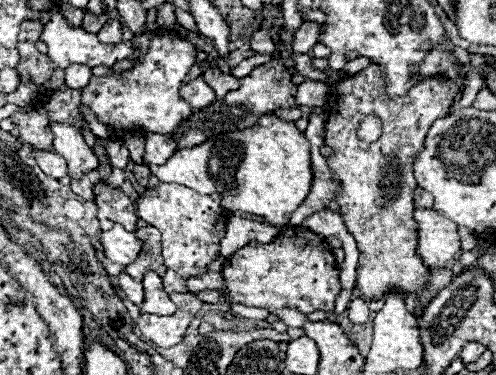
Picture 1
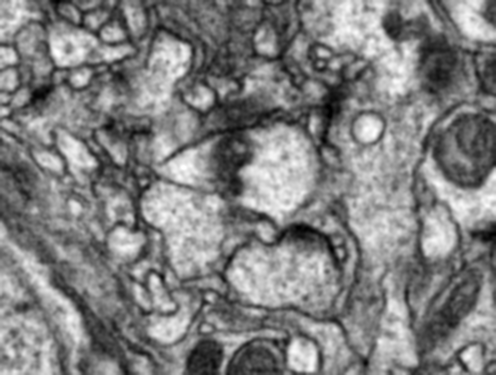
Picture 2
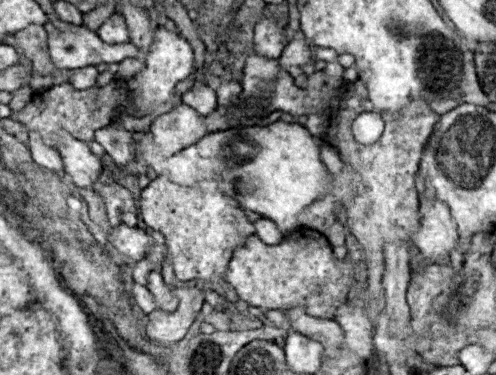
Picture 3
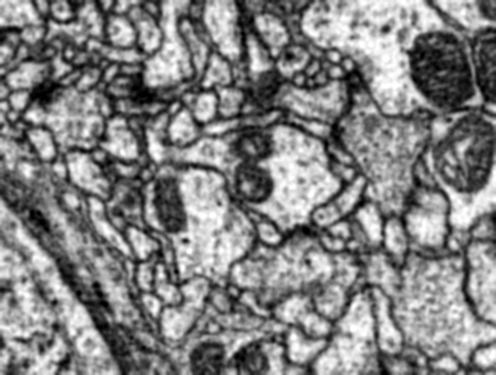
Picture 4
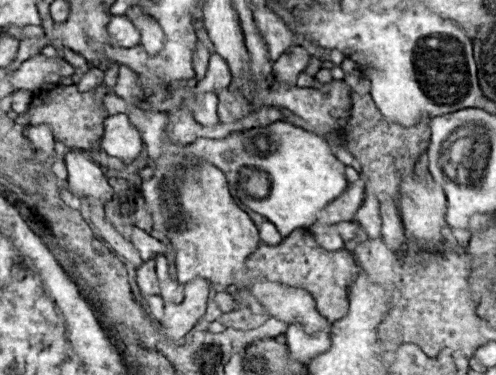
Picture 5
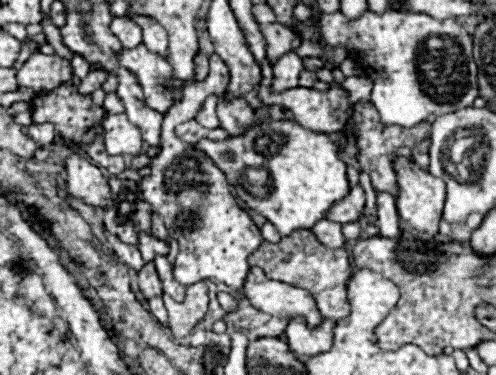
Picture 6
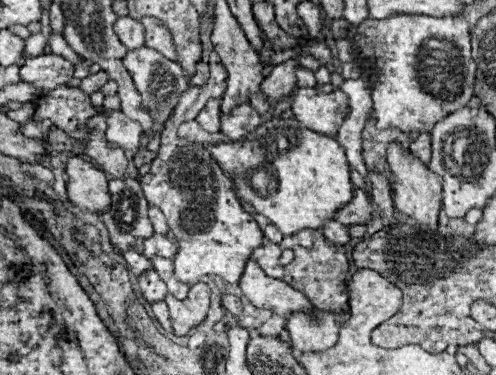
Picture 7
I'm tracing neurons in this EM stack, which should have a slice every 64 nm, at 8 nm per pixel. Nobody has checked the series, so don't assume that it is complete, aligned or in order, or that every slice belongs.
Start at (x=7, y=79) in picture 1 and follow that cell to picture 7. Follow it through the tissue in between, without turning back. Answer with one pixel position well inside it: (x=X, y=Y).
(x=49, y=70)

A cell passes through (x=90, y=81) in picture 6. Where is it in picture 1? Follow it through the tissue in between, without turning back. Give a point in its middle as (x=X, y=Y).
(x=77, y=78)

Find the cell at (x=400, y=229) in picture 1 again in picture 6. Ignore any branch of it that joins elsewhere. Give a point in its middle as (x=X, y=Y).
(x=377, y=146)

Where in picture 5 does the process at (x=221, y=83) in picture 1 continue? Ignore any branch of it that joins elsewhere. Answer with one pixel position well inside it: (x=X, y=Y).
(x=232, y=107)

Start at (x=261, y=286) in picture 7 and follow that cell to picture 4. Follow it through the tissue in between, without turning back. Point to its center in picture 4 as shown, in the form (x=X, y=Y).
(x=297, y=309)

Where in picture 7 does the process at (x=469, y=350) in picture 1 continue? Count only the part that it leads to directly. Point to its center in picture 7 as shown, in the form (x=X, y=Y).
(x=493, y=352)

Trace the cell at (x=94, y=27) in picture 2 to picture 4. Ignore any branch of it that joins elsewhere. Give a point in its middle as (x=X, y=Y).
(x=106, y=0)

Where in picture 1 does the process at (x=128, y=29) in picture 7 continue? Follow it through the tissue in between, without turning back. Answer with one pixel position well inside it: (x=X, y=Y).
(x=112, y=33)

